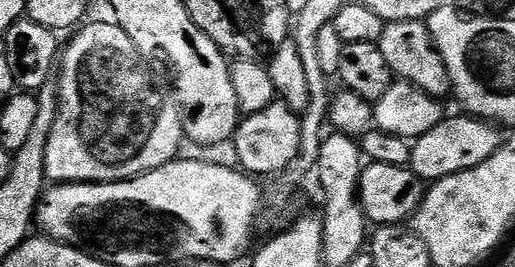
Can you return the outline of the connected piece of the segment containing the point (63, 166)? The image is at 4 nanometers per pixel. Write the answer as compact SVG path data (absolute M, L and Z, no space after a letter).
M108 22L108 24L86 24L84 23L74 33L76 36L72 38L71 45L68 48L66 45L62 49L61 67L57 72L59 113L53 122L53 134L49 134L49 146L45 146L47 178L48 181L55 184L108 184L114 180L132 180L135 176L144 176L147 172L157 170L161 166L168 164L169 161L176 159L180 155L179 147L185 144L183 123L179 117L179 105L169 102L169 100L167 104L162 90L155 85L155 80L157 80L156 73L152 72L150 64L143 59L143 56L137 50L137 46L133 46L133 38L129 38L129 34L125 34L125 30L114 22Z

